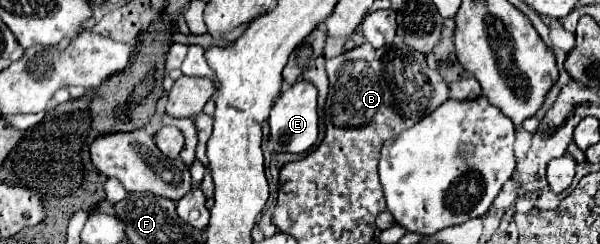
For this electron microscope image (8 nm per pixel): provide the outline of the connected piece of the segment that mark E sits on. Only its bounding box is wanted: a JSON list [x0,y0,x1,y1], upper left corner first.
[270,80,318,152]

